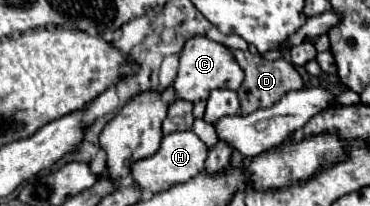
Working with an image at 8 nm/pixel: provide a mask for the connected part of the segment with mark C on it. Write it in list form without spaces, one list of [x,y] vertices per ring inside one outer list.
[[[197,35],[197,37],[191,37],[181,51],[179,71],[173,81],[173,89],[175,89],[177,99],[195,103],[195,101],[205,101],[213,89],[233,89],[235,91],[241,85],[241,81],[243,81],[243,71],[237,65],[233,53],[225,45],[215,43],[207,39],[205,35]]]

